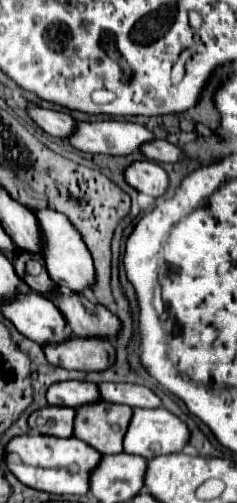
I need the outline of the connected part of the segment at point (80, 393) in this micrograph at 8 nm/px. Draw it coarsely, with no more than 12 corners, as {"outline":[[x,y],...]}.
{"outline":[[86,381],[54,383],[48,405],[80,407],[100,399],[98,385]]}

